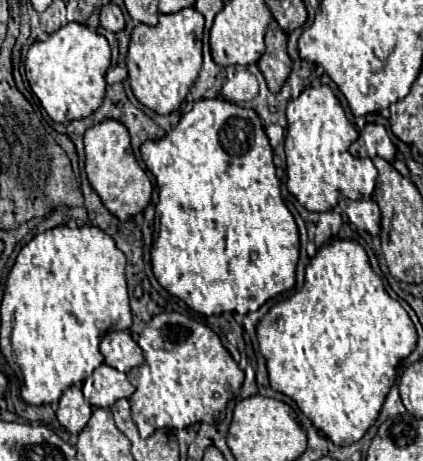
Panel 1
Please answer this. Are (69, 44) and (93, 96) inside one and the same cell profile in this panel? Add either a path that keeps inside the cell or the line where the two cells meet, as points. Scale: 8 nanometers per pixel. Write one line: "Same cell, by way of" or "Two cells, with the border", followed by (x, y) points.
Same cell, by way of (63, 52), (62, 74), (81, 90)

